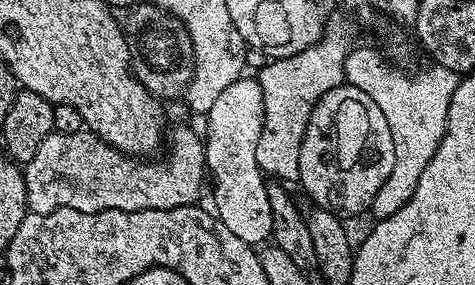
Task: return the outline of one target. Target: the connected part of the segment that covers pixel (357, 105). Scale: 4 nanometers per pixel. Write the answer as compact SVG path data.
M343 85L324 93L312 109L296 171L314 205L347 217L358 215L371 206L392 173L395 158L392 134L384 113L367 93Z

